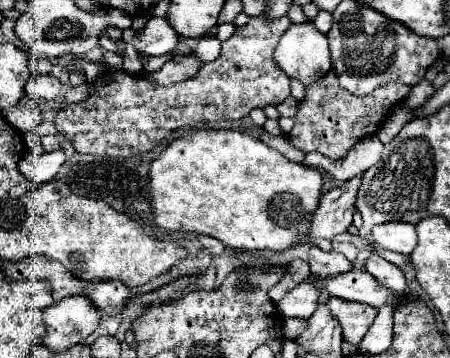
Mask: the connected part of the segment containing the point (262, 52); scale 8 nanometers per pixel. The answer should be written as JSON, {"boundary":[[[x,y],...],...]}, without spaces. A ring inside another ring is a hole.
{"boundary":[[[287,16],[275,22],[251,18],[223,42],[217,60],[203,64],[195,78],[167,88],[153,87],[125,70],[105,68],[93,82],[87,100],[69,104],[65,110],[57,112],[55,128],[67,136],[81,154],[129,158],[153,150],[173,130],[185,126],[195,128],[215,120],[241,120],[253,108],[277,106],[291,96],[289,78],[273,68],[275,46],[289,26],[291,20]]]}

